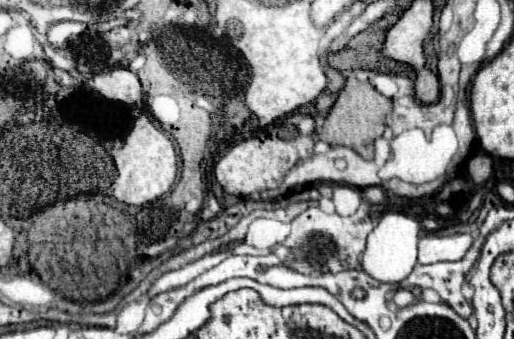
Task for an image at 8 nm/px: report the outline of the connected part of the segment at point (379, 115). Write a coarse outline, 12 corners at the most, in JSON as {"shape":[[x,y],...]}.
{"shape":[[347,74],[319,138],[373,158],[393,102]]}

